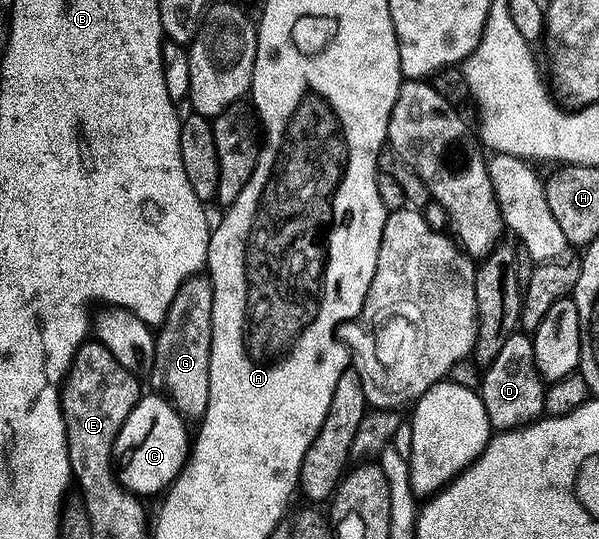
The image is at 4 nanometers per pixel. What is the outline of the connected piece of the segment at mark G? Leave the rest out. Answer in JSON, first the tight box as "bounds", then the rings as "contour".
{"bounds":[157,275,215,419],"contour":[[[208,275],[192,276],[175,298],[157,336],[157,367],[161,384],[174,408],[186,418],[205,419],[211,390],[211,350],[215,294]]]}

